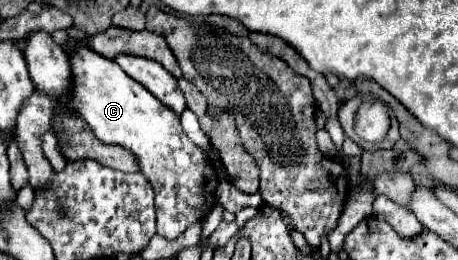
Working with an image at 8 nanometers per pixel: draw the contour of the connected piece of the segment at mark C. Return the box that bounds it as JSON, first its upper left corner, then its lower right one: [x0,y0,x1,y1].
[70,47,216,239]

